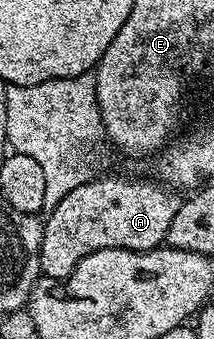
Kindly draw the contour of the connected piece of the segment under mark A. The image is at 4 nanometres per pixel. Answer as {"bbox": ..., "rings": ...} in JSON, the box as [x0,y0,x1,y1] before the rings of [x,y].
{"bbox":[42,175,183,279],"rings":[[[110,175],[107,179],[91,178],[90,182],[72,189],[56,209],[48,212],[42,224],[42,275],[66,279],[82,258],[97,250],[115,247],[147,252],[163,246],[168,225],[172,225],[172,217],[176,217],[183,196],[158,183],[150,179],[121,179],[118,175]]]}

